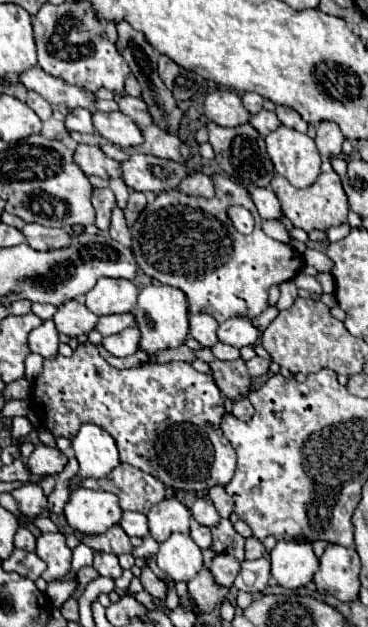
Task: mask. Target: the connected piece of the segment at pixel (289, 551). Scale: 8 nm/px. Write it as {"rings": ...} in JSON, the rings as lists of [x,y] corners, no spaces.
{"rings":[[[279,541],[269,557],[271,575],[285,589],[305,587],[319,569],[319,559],[307,541]]]}

